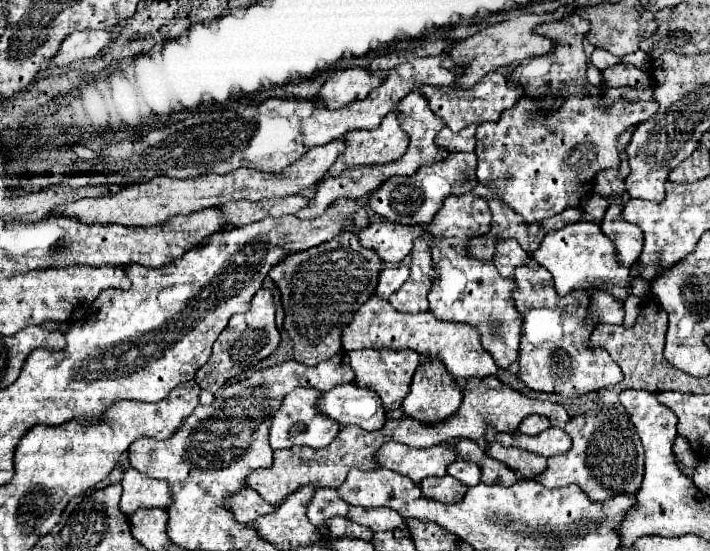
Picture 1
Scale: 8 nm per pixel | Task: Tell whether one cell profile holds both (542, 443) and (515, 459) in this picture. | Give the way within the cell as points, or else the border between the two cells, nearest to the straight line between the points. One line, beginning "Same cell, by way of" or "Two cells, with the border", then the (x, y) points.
Two cells, with the border (498, 433), (494, 437), (494, 441), (501, 443), (503, 446), (528, 450), (545, 456), (548, 459)

